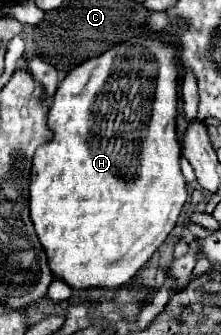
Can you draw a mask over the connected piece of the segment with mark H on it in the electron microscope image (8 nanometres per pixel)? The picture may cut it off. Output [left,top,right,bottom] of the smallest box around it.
[30,34,188,288]

